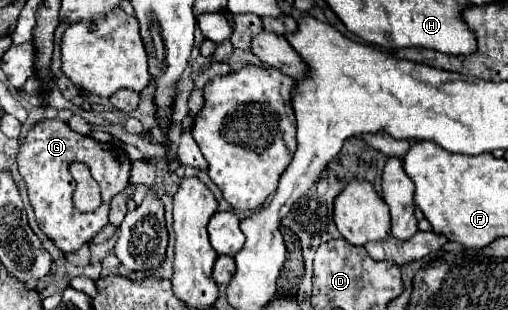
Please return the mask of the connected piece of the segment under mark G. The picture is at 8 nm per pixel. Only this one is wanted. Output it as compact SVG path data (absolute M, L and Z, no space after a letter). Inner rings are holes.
M62 120L38 122L28 132L24 144L20 144L16 160L18 160L20 174L28 186L28 196L38 226L62 252L74 252L80 246L84 246L88 240L92 240L108 224L110 200L130 184L130 158L120 144L112 144L112 142L104 144L90 136L76 134ZM72 162L84 162L90 168L92 178L100 184L102 188L100 208L92 212L80 212L74 206L72 196L76 190L76 180L68 172L68 166Z

